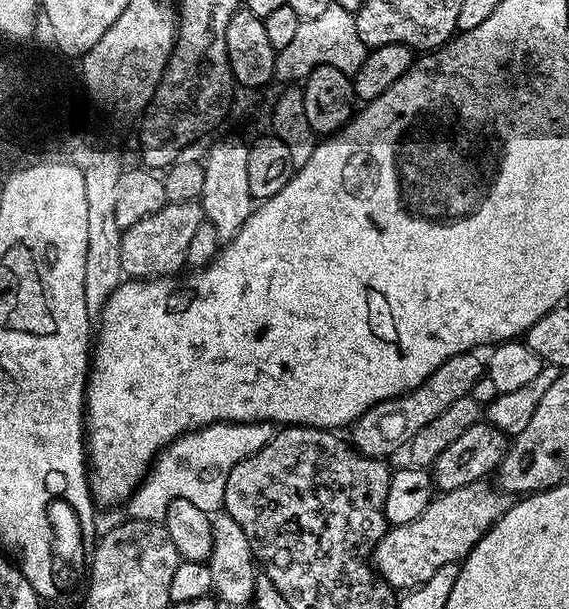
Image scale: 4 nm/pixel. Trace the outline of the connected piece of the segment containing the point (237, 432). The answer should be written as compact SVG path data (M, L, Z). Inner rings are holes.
M258 421L256 423L212 423L209 427L198 427L180 435L169 444L149 469L136 491L129 496L127 512L130 519L143 521L164 520L167 505L176 499L191 501L198 509L217 513L225 506L225 486L231 469L239 465L248 455L253 455L274 437L274 424Z

